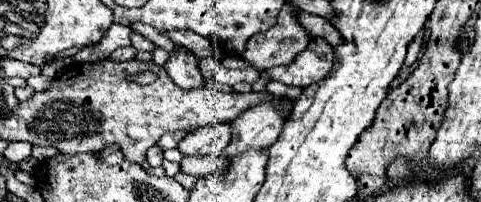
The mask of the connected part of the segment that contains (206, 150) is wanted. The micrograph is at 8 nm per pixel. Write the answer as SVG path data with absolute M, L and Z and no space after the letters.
M213 124L213 126L203 126L193 132L189 132L181 142L179 150L185 156L207 156L207 154L223 154L229 140L231 140L231 124Z

